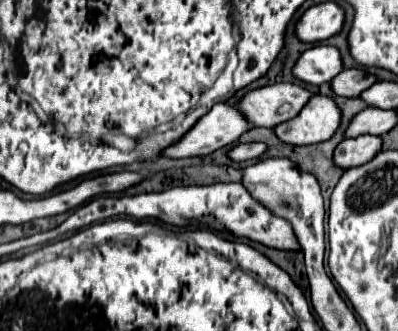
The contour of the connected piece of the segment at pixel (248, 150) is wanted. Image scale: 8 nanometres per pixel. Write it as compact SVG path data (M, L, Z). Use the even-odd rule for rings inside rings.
M245 143L245 145L235 145L229 151L229 157L233 161L249 161L249 159L257 159L267 151L265 143Z

